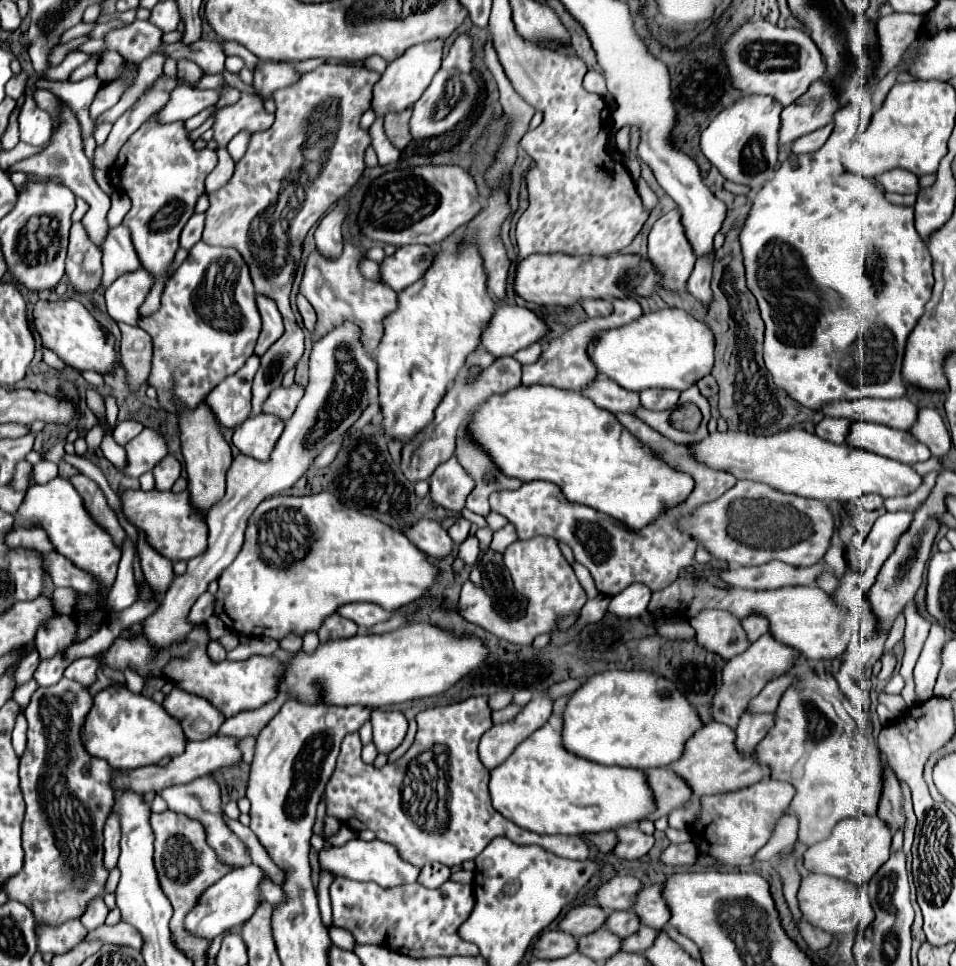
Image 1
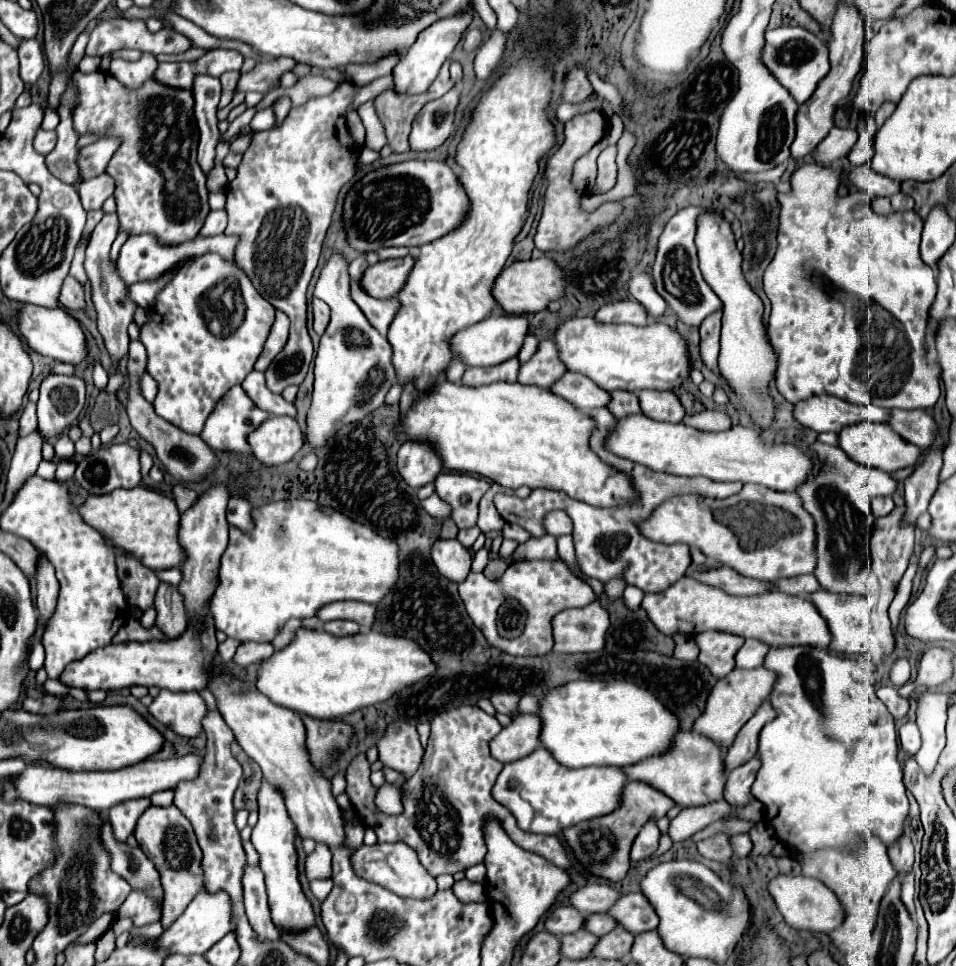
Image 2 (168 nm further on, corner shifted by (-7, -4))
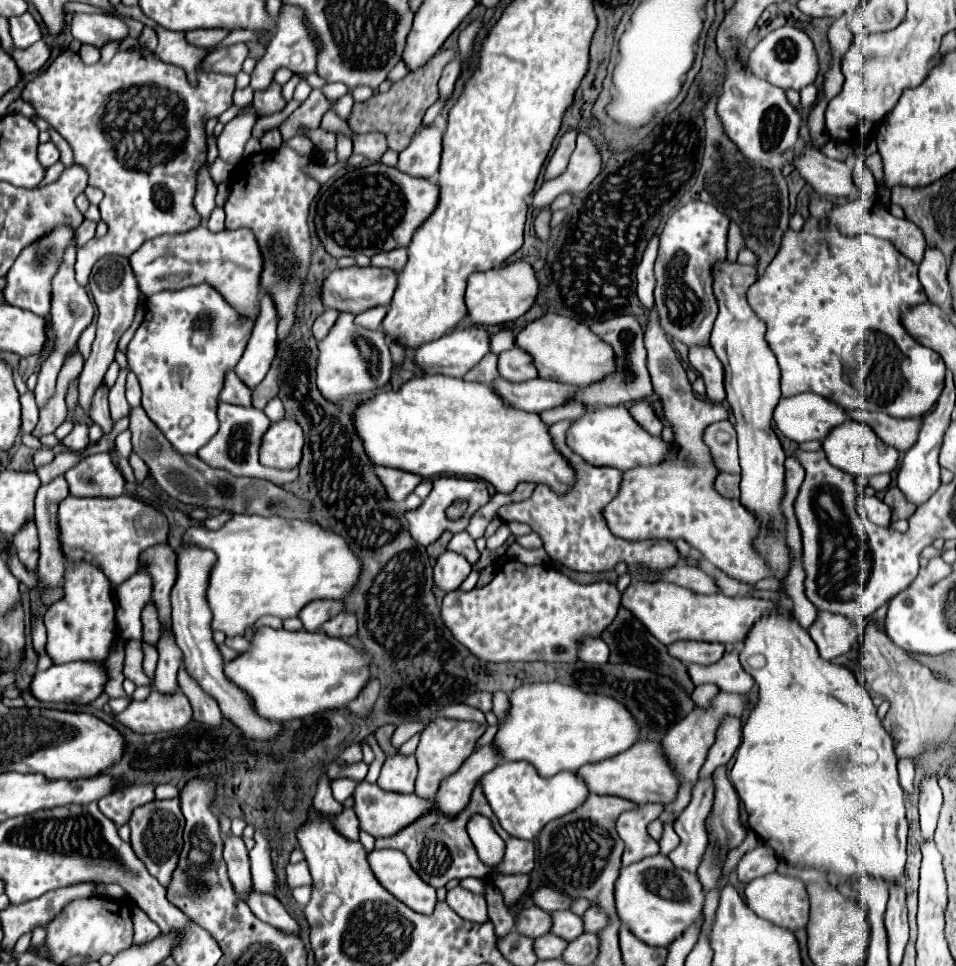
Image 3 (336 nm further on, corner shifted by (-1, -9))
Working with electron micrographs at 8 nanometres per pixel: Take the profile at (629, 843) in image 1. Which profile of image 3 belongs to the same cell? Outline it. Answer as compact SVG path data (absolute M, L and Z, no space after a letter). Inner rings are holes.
M642 804L638 810L624 812L616 820L618 834L622 836L622 840L626 844L626 850L622 856L624 866L630 866L638 860L644 860L644 858L660 852L658 842L654 842L646 832L646 826L652 820L656 820L660 816L660 812L662 812L660 804Z

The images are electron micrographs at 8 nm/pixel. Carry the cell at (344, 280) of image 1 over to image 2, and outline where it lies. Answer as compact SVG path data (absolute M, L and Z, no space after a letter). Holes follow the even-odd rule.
M352 281L352 299L360 305L360 309L364 311L370 325L374 329L378 329L380 335L386 335L398 307L400 307L398 299L386 299L386 301L374 299L374 297L366 295L366 291L362 291L356 281Z

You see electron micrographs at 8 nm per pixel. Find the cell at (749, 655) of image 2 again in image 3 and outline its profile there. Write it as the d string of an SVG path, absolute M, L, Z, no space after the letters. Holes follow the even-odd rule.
M734 648L720 662L712 664L712 666L690 664L688 674L696 686L704 684L704 682L712 682L720 690L726 690L726 692L748 692L754 686L754 678L744 672L744 668L738 660L738 654L740 654L740 650Z

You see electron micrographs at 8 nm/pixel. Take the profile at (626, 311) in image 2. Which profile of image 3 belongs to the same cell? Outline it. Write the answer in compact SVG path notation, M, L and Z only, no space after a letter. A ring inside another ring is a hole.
M614 316L604 322L594 322L592 332L598 336L604 336L602 340L608 340L610 346L614 346L614 352L618 356L618 372L614 376L608 376L606 380L600 380L598 384L592 384L590 388L584 388L578 392L576 402L586 402L586 404L604 404L604 406L616 406L616 404L626 404L634 400L644 400L652 394L652 384L650 376L646 370L646 346L644 346L644 330L636 316Z

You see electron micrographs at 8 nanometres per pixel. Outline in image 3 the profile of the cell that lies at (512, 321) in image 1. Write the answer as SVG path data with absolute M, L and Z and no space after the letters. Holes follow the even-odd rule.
M472 326L472 328L456 328L454 332L448 332L446 336L438 338L434 342L422 344L414 352L414 360L426 374L444 374L444 376L452 376L452 378L462 378L486 354L490 354L490 334L480 326Z

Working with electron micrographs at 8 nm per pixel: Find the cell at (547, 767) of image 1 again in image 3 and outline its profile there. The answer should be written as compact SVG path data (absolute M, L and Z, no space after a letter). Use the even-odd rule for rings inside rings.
M526 760L498 764L498 768L482 776L482 786L502 828L522 840L536 840L548 822L578 810L590 796L588 784L576 772L558 772L552 778L542 778Z

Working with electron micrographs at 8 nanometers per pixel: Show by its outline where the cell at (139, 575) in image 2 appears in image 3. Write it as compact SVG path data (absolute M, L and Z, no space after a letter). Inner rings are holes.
M152 600L142 610L142 624L144 624L142 640L150 642L150 644L156 644L158 636L160 636L160 622L158 622L158 610L156 610Z

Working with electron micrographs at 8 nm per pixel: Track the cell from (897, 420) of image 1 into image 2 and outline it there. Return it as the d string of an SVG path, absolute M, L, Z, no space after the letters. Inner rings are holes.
M812 395L812 399L804 399L804 403L794 405L794 419L816 433L838 433L860 421L886 423L888 411L874 405L854 405L832 395Z

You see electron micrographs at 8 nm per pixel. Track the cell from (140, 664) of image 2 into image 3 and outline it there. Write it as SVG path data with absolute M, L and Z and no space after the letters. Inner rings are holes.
M68 662L60 666L50 666L46 672L36 672L32 680L32 694L42 702L64 702L64 704L90 704L102 692L110 680L104 662Z

